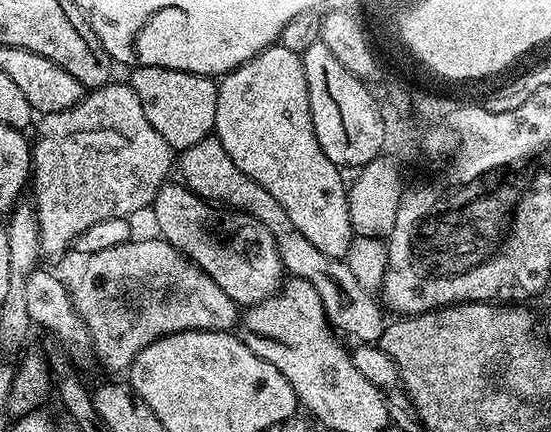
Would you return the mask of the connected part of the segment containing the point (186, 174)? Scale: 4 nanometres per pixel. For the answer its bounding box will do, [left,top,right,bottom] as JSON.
[178,139,386,344]

